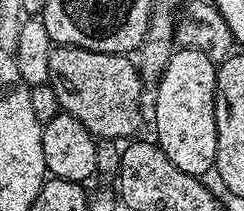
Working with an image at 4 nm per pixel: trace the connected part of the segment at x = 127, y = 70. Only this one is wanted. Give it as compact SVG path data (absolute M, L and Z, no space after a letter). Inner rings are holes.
M68 44L52 47L51 53L49 54L49 83L57 94L57 102L59 103L60 109L67 112L73 118L77 118L77 120L85 126L85 130L89 130L91 135L100 141L123 139L123 141L126 141L128 138L135 138L140 135L139 127L143 124L143 91L145 91L145 85L143 79L139 76L136 61L132 59L130 55L120 54L118 52L94 52L93 50L85 50L84 48L74 48Z

